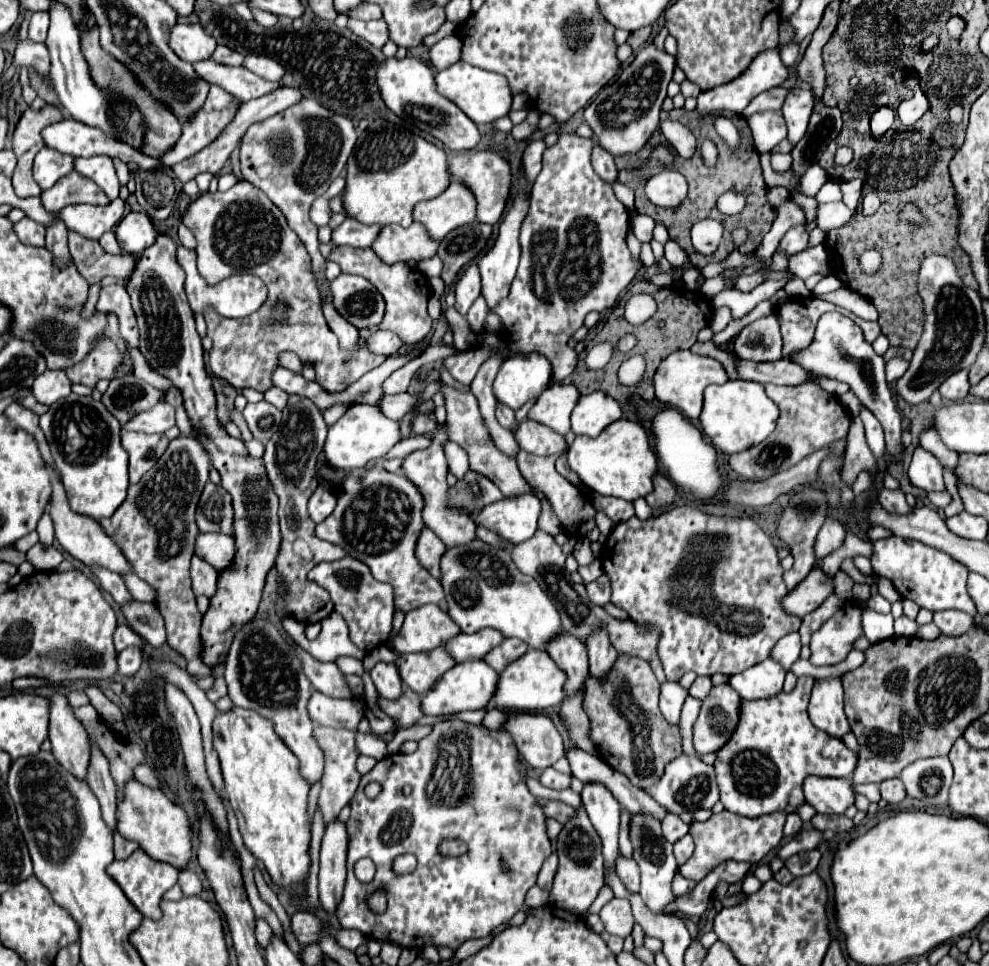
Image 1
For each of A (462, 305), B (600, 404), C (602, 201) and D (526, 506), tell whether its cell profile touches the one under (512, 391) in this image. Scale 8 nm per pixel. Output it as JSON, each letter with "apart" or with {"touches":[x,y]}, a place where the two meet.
{"A":"apart","B":"apart","C":{"touches":[545,356]},"D":"apart"}

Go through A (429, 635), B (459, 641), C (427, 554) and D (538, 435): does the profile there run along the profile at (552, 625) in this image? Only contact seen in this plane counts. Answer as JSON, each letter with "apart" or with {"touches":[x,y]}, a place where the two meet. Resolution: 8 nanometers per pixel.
{"A":{"touches":[453,621]},"B":{"touches":[483,629]},"C":{"touches":[440,560]},"D":"apart"}

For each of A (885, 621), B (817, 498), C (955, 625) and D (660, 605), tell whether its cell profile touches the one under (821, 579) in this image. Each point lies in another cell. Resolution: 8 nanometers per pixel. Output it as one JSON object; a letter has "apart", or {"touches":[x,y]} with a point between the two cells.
{"A":"apart","B":{"touches":[803,579]},"C":"apart","D":{"touches":[786,610]}}

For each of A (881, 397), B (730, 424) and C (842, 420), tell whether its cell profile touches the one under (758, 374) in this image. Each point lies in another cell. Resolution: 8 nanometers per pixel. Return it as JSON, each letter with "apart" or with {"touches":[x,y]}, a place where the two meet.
{"A":{"touches":[799,365]},"B":{"touches":[751,380]},"C":{"touches":[787,384]}}

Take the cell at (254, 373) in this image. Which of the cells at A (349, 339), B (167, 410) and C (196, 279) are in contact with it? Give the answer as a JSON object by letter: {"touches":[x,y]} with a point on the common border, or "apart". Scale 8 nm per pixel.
{"A":{"touches":[335,334]},"B":"apart","C":{"touches":[231,275]}}

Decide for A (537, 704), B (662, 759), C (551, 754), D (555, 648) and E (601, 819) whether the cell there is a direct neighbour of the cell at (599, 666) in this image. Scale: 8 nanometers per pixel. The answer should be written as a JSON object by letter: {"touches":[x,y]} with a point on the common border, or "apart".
{"A":"apart","B":{"touches":[607,673]},"C":"apart","D":{"touches":[587,658]},"E":"apart"}

